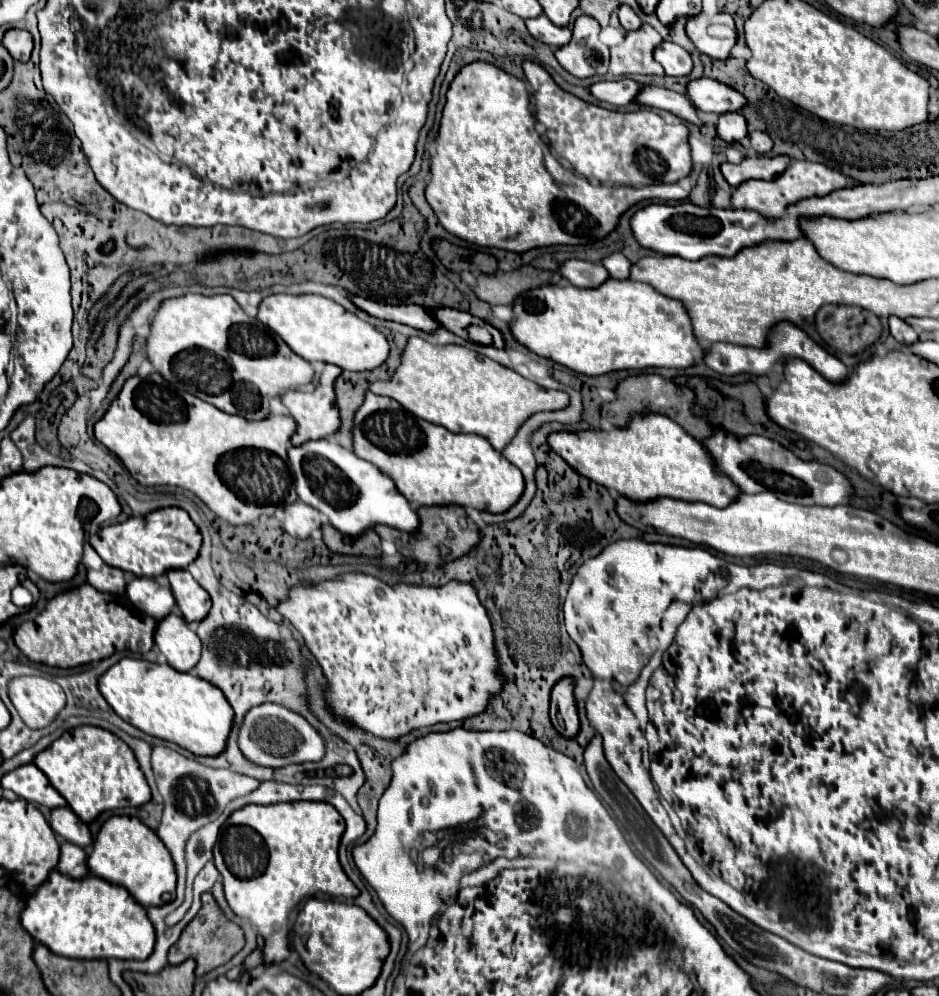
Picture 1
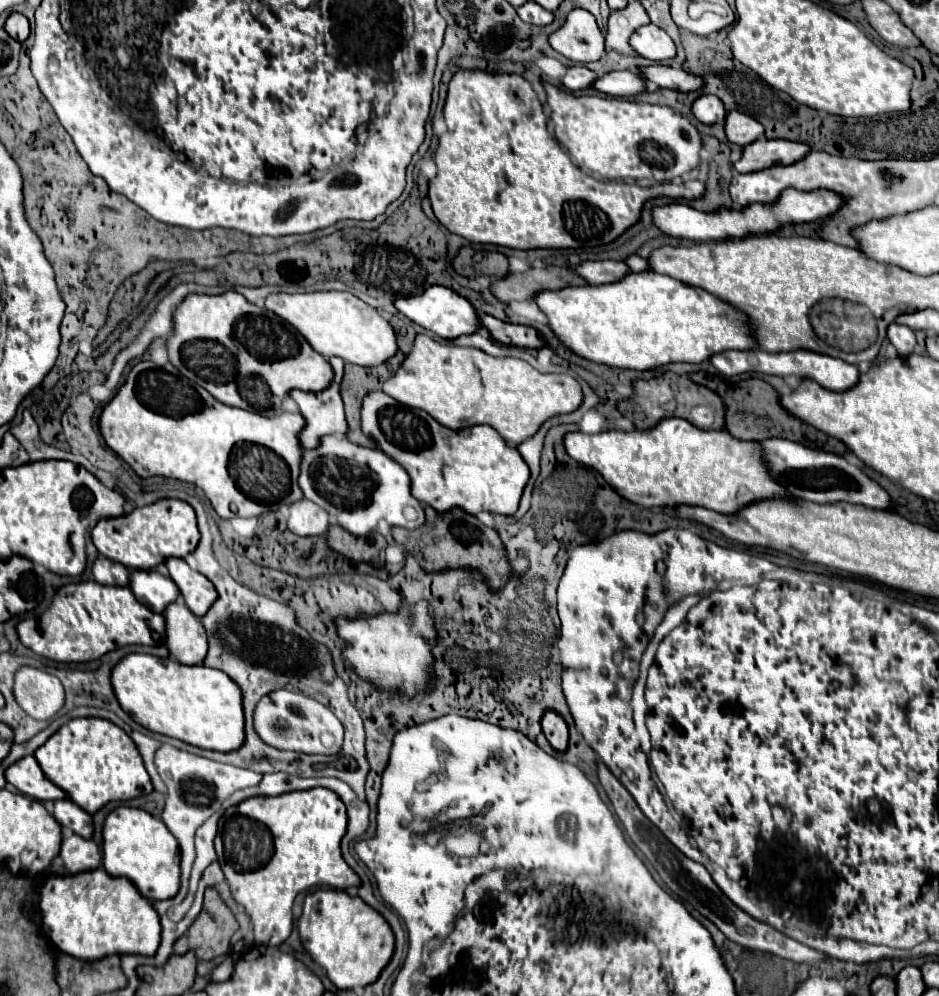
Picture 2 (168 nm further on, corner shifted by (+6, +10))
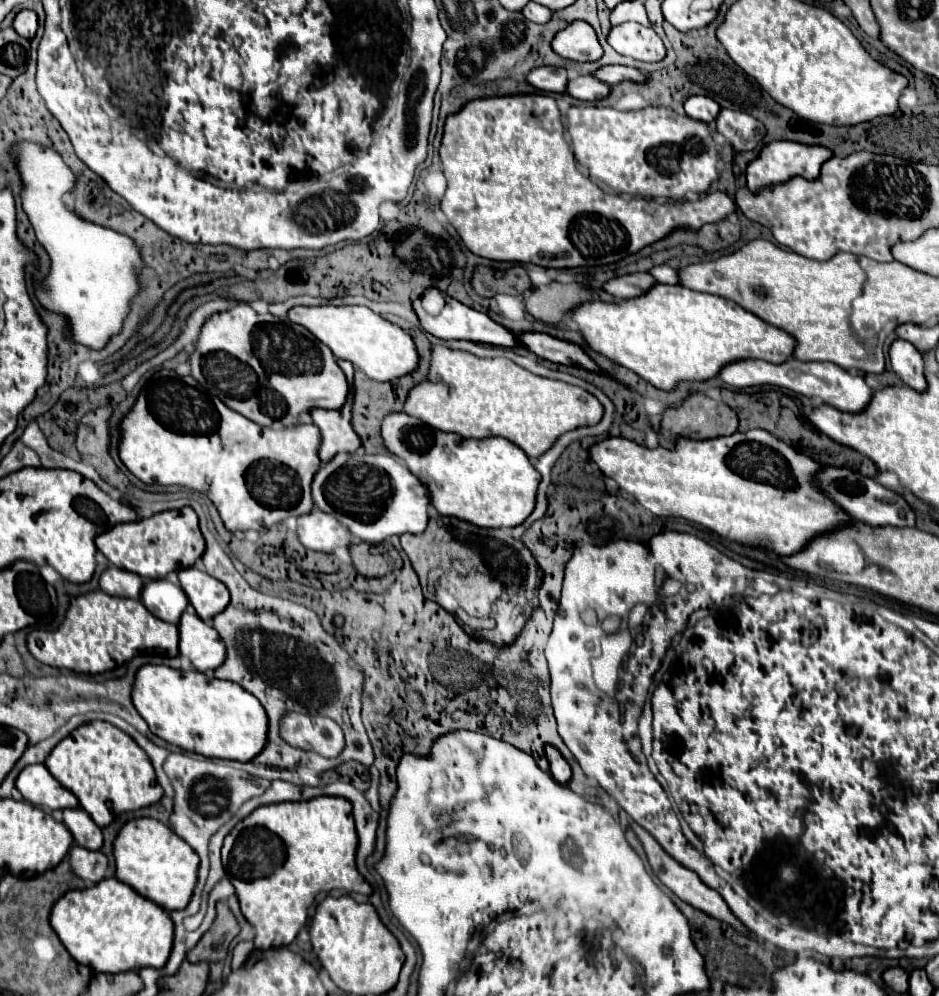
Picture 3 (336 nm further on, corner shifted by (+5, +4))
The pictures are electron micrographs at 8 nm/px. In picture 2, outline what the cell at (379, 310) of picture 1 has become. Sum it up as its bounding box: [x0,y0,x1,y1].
[394,285,482,339]

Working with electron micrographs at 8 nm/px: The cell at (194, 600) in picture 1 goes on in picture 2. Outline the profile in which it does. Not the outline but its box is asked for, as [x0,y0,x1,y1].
[166,559,218,617]

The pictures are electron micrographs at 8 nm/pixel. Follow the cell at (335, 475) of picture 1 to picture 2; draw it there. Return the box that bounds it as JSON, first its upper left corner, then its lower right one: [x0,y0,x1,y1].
[298,435,424,537]

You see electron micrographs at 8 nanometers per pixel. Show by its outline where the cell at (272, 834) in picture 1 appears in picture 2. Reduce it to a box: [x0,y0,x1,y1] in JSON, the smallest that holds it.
[220,787,360,945]

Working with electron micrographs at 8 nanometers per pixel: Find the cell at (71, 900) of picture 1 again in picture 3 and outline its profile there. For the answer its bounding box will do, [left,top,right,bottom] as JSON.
[51,879,173,973]

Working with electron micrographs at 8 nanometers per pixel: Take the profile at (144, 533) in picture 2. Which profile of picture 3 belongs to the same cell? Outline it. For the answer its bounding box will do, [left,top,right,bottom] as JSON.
[95,507,205,579]

